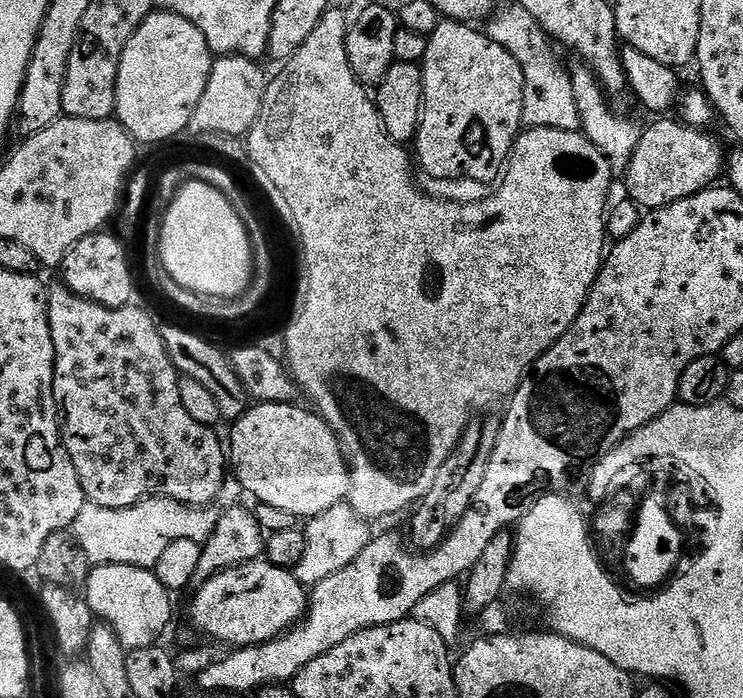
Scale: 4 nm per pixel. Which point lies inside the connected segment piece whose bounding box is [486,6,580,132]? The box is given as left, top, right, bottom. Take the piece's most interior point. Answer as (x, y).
(549, 102)

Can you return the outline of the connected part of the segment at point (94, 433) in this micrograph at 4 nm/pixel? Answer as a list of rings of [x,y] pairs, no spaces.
[[[56,282],[48,288],[48,321],[50,322],[50,338],[54,342],[54,398],[60,413],[60,436],[64,439],[64,448],[70,454],[70,462],[74,462],[74,470],[78,474],[78,482],[82,486],[87,503],[106,506],[114,510],[122,510],[134,506],[149,496],[170,498],[174,502],[182,502],[191,508],[212,506],[220,499],[220,491],[226,475],[226,448],[220,445],[213,429],[202,422],[194,422],[190,414],[182,406],[182,397],[178,394],[180,373],[174,362],[170,362],[170,354],[166,350],[166,342],[160,333],[161,325],[144,308],[136,308],[135,303],[124,308],[107,308],[93,300],[74,295],[64,283]]]

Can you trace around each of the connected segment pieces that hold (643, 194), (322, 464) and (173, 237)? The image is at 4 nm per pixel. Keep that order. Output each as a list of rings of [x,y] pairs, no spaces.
[[[660,118],[657,124],[645,127],[640,134],[638,150],[628,163],[628,171],[622,180],[628,187],[627,199],[639,204],[641,209],[664,208],[667,204],[677,204],[680,200],[713,187],[716,180],[725,175],[726,152],[720,149],[716,140],[711,140],[707,131],[694,128],[679,119]]]
[[[299,403],[291,404],[261,404],[249,407],[248,411],[231,425],[232,428],[232,448],[230,444],[230,464],[234,469],[234,475],[240,481],[240,487],[245,493],[248,492],[253,496],[253,501],[261,504],[269,504],[270,506],[278,506],[278,510],[286,510],[291,516],[297,518],[311,518],[322,514],[326,510],[330,510],[330,506],[345,503],[348,494],[348,461],[344,455],[344,451],[340,449],[338,438],[330,430],[330,426],[315,411],[309,410],[307,407],[299,408]]]
[[[190,180],[181,183],[181,188],[175,189],[170,203],[162,216],[160,225],[160,255],[159,263],[164,263],[163,271],[178,286],[186,290],[196,292],[200,296],[217,296],[232,300],[235,296],[241,296],[252,283],[254,275],[254,255],[252,247],[254,241],[248,234],[248,226],[242,222],[238,209],[228,201],[214,186],[206,182]]]

